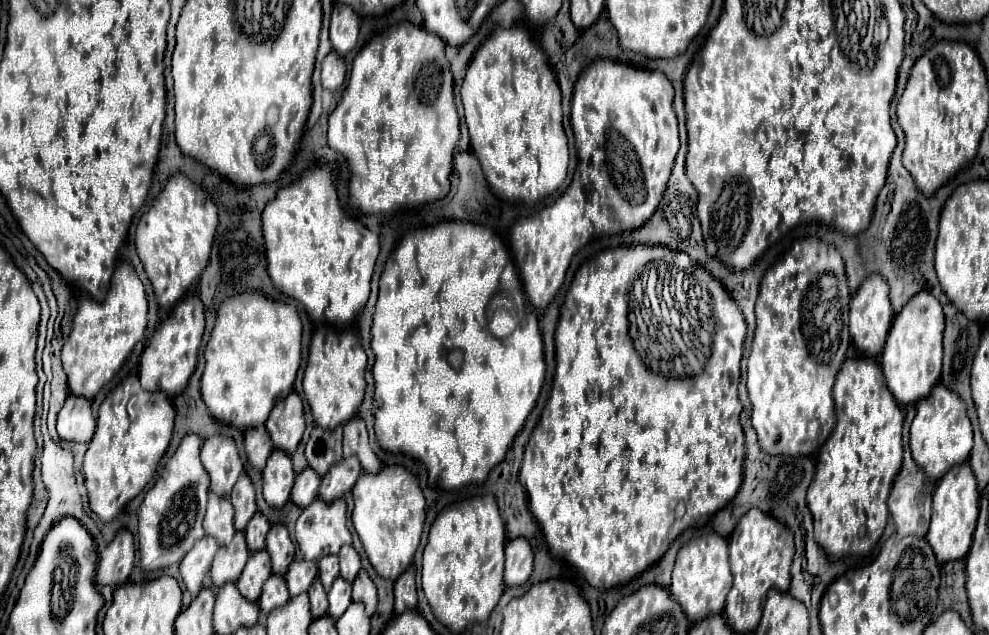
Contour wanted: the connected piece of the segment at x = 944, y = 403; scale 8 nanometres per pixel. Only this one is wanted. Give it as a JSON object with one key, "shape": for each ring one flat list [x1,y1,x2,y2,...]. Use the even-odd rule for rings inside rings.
{"shape":[[938,383,928,397,916,403,916,417,910,425,910,449,918,467,922,467,932,481,938,481,948,467,968,461,972,449,972,423,966,413,966,403,956,391]]}

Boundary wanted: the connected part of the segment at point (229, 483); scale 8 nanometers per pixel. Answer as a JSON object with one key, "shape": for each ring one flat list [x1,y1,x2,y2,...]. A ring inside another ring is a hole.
{"shape":[[212,435,202,445,202,463,210,473,210,491,228,495,244,471,236,443,224,435]]}

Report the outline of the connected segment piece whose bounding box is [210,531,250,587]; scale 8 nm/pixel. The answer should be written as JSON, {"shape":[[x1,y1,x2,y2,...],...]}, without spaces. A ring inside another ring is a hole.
{"shape":[[236,531,232,541,228,545,222,545,214,557,214,563,210,569,210,577,214,585,220,587,228,581,236,581,236,577,244,569,248,555,250,555,250,549,244,541,244,533]]}

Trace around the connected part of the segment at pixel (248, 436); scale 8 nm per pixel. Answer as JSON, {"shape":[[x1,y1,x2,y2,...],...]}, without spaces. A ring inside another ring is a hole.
{"shape":[[264,425,258,427,250,427,244,431,244,447,246,447,246,455,250,459,250,463,254,467,264,467,268,455,272,453,272,439,266,431]]}

